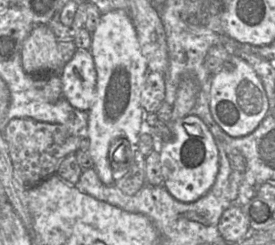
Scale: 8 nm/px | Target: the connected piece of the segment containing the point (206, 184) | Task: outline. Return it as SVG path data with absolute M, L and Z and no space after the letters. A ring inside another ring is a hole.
M189 114L173 122L173 136L161 144L159 151L163 185L178 201L191 203L204 196L215 183L219 171L219 151L206 124Z

